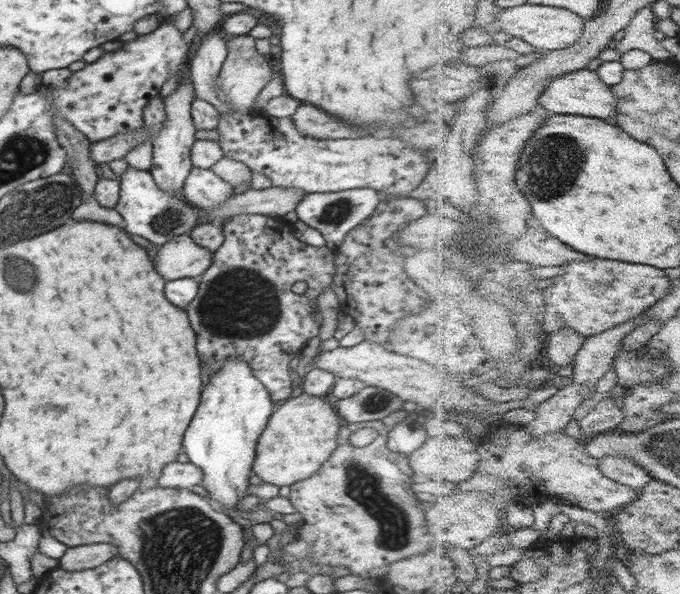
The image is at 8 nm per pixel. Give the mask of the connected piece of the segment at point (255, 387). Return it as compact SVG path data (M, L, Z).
M230 357L208 380L201 390L198 408L183 436L182 452L188 455L191 464L202 470L200 486L208 492L209 500L218 510L236 508L250 494L249 479L253 475L257 440L266 428L270 415L275 411L266 387L254 376L250 365L242 357Z

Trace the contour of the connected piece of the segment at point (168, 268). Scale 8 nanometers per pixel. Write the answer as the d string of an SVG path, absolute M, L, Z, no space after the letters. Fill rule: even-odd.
M183 234L159 246L153 259L158 274L172 281L204 274L212 264L213 253L198 246L189 234Z

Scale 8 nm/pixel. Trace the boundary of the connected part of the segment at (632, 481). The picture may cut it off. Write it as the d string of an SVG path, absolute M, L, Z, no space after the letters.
M605 456L601 458L600 464L610 479L622 485L632 486L639 492L642 492L653 479L646 468L625 456Z

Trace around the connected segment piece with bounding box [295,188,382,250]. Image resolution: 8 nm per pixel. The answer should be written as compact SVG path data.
M357 188L329 193L307 193L296 205L295 211L300 221L322 233L325 246L333 250L345 240L350 231L361 224L362 220L373 215L380 202L382 196L374 189Z

